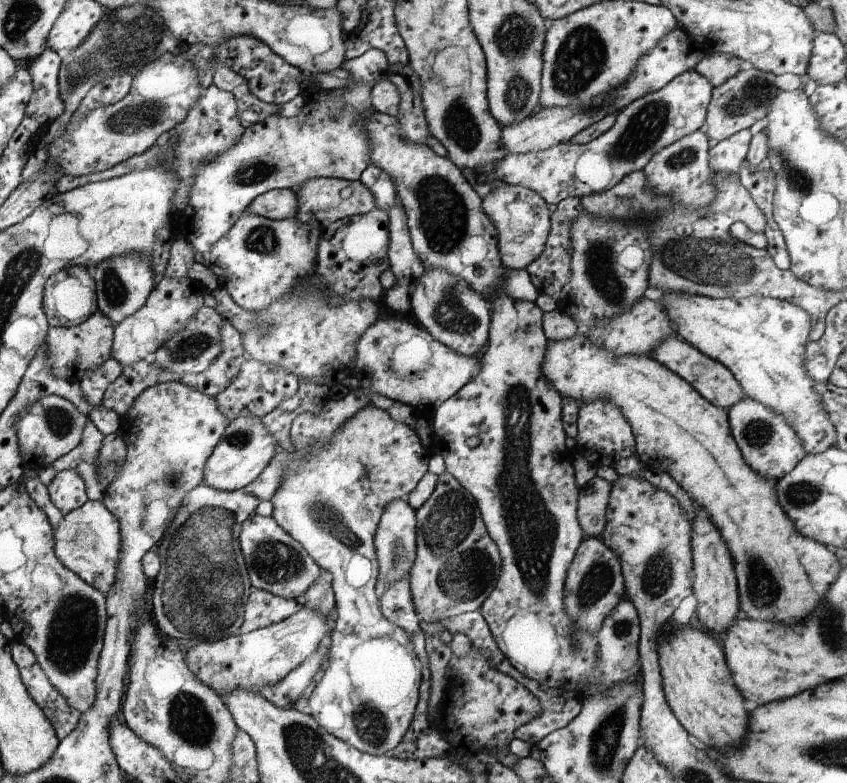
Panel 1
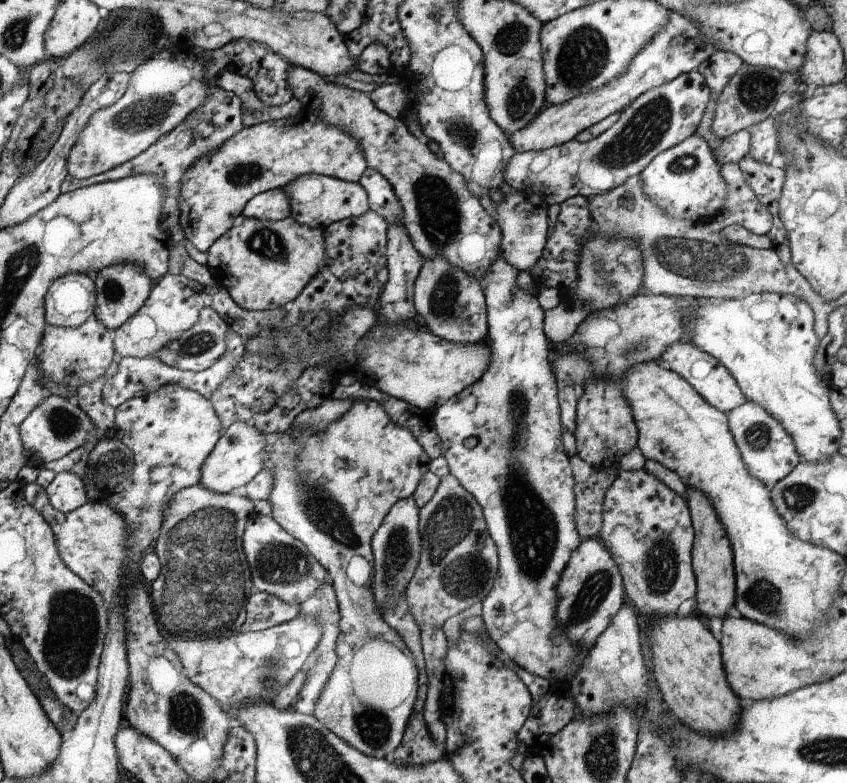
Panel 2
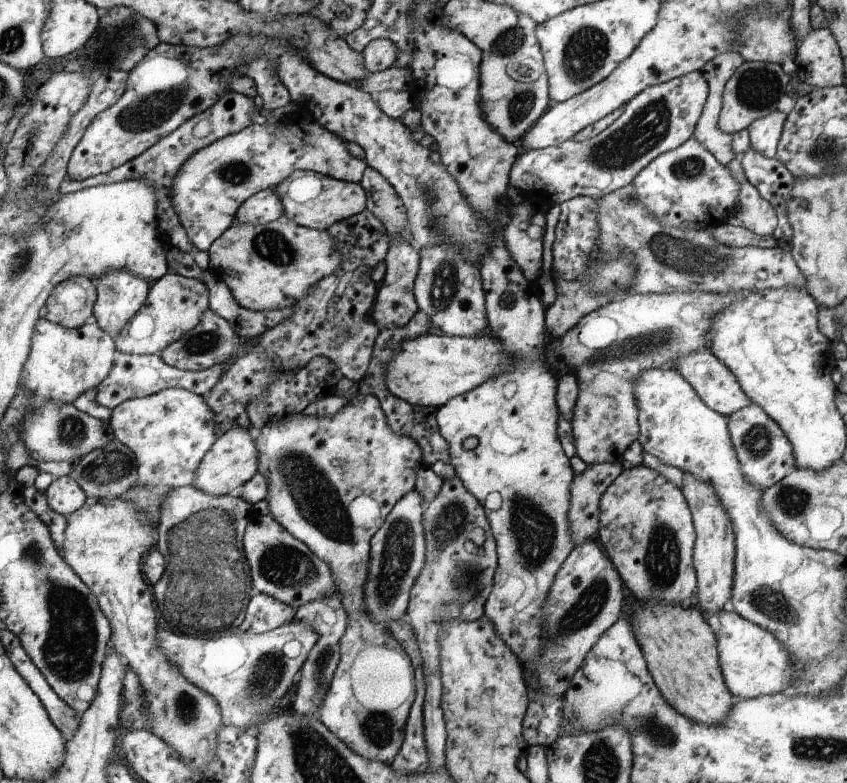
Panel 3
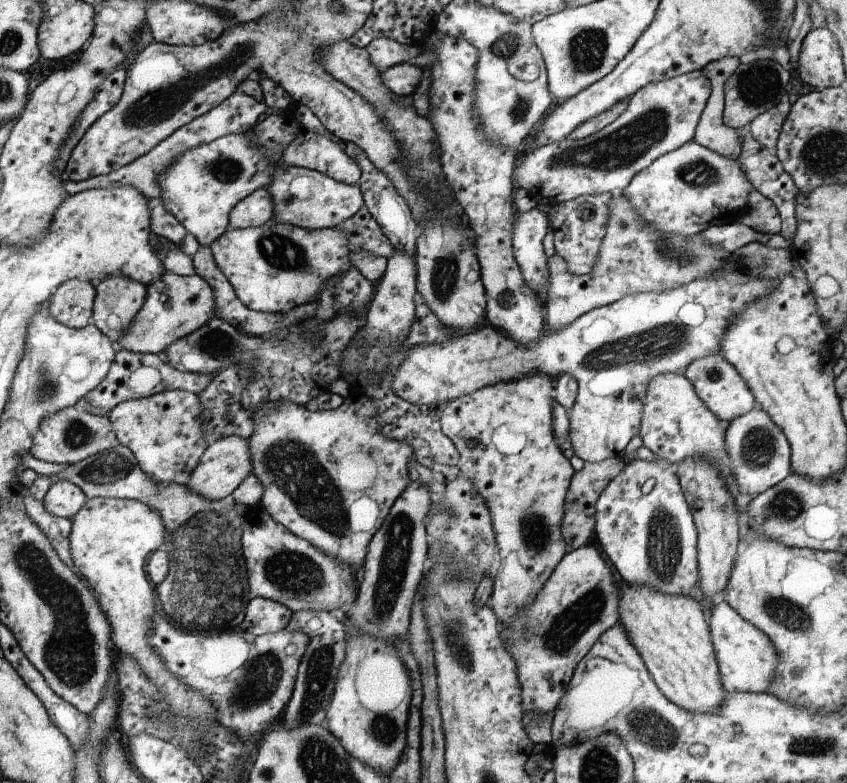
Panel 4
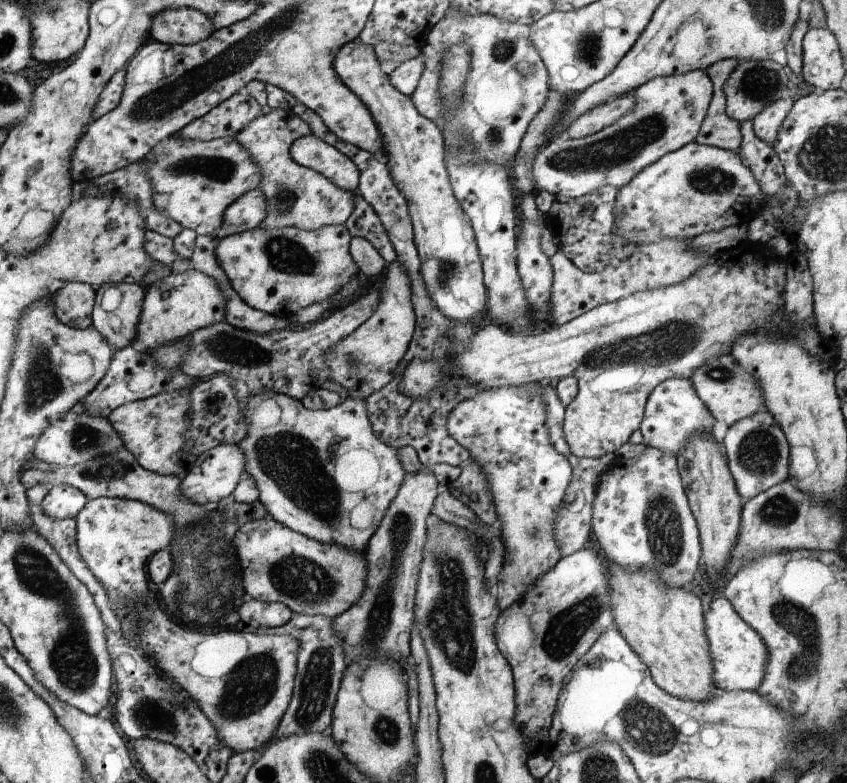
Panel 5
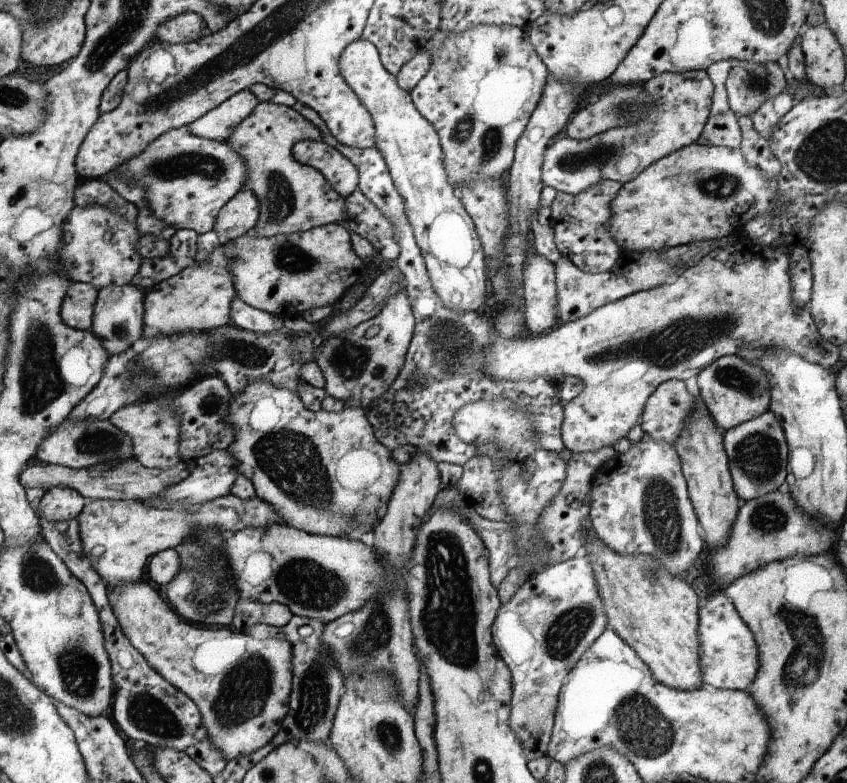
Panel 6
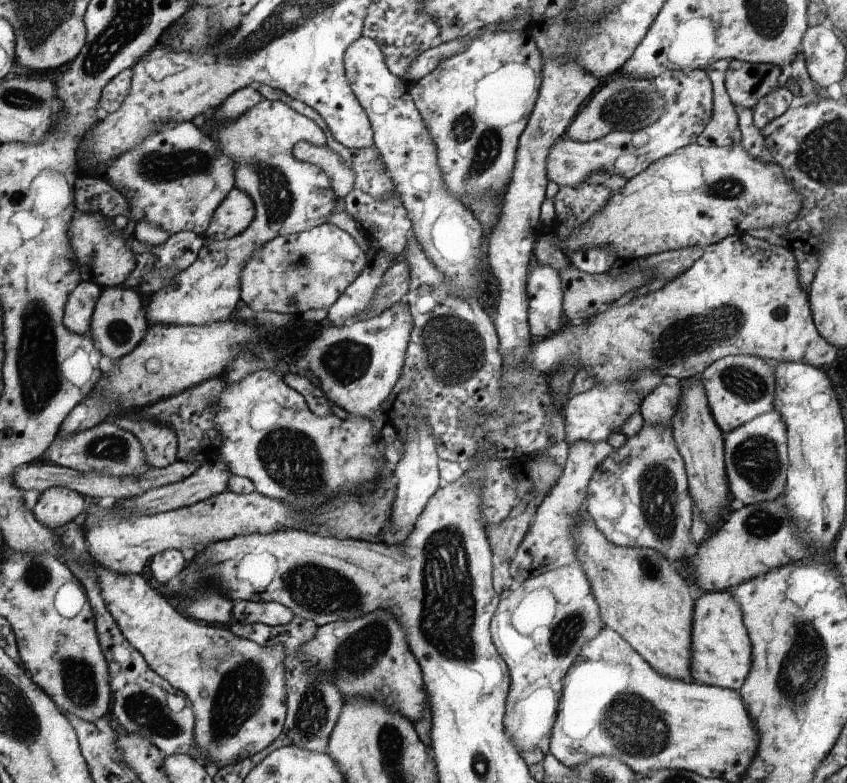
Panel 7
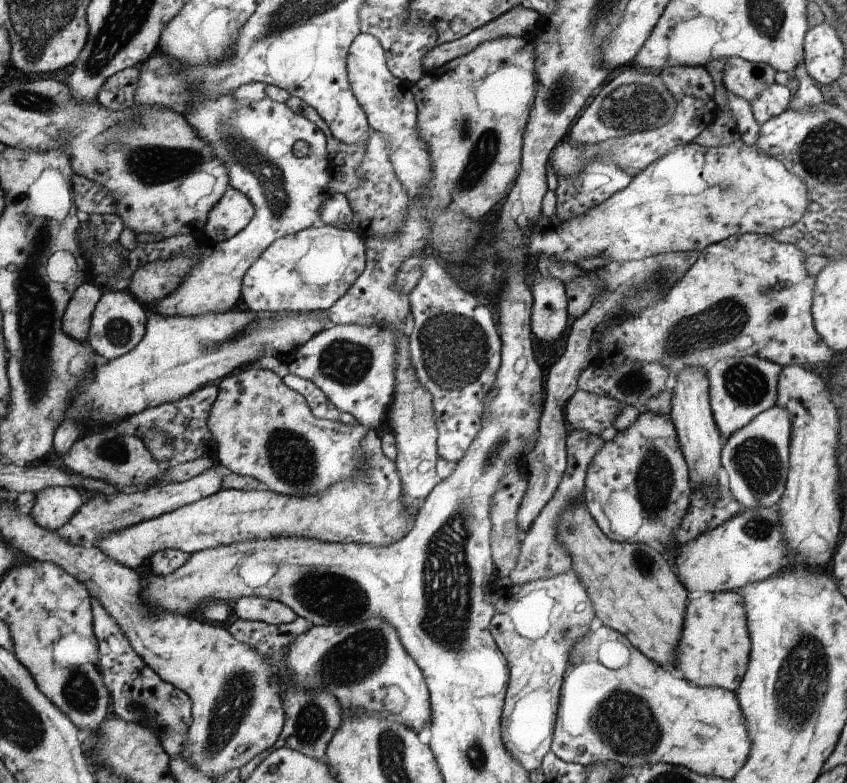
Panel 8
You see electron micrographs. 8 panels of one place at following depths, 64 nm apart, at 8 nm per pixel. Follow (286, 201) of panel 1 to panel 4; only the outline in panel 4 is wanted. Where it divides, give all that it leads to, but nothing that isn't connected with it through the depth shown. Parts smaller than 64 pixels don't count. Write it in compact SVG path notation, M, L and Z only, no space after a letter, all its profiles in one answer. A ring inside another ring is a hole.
M259 189L239 203L229 215L229 229L263 226L275 218L273 197L267 189Z

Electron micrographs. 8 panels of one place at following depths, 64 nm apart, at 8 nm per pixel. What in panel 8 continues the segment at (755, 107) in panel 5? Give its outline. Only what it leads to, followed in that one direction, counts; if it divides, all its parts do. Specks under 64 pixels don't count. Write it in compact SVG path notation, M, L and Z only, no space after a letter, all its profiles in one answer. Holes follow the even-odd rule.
M740 57L723 58L724 70L722 81L725 88L736 96L752 102L762 90L775 82L777 70L772 66L744 60Z

